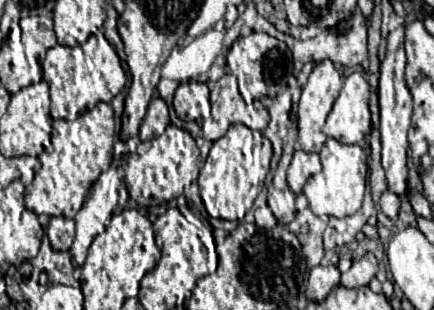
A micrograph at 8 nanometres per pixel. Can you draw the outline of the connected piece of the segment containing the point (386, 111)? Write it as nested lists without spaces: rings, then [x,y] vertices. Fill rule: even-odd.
[[[404,23],[396,29],[390,31],[386,39],[386,57],[380,63],[380,137],[382,137],[382,165],[386,169],[386,179],[390,191],[396,195],[406,193],[406,177],[408,177],[408,167],[406,167],[406,147],[408,147],[408,125],[410,125],[410,115],[412,115],[412,97],[404,81],[404,67],[406,67],[406,53],[404,53]]]

